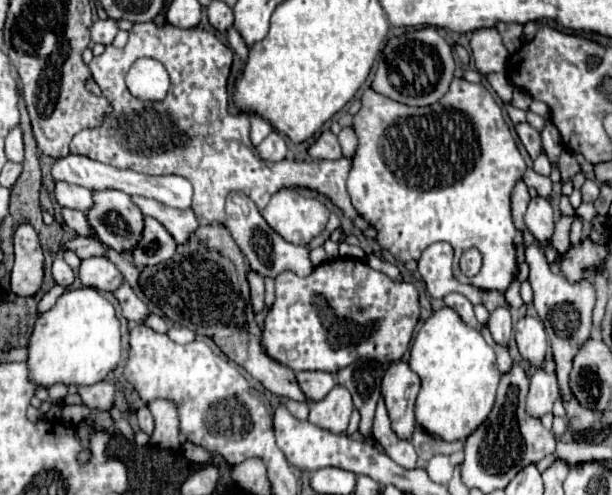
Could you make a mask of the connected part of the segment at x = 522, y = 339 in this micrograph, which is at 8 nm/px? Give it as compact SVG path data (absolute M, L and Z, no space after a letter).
M536 317L520 319L516 323L516 343L522 359L526 359L534 367L542 367L548 349L548 339L540 319Z

